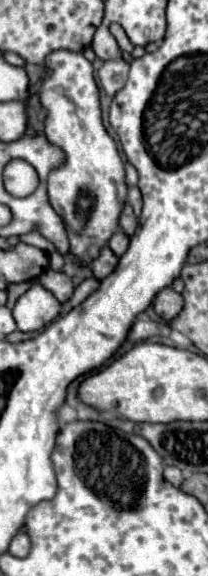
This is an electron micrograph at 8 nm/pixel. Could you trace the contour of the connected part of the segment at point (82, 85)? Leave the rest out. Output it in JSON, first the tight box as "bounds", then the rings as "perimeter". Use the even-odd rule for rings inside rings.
{"bounds":[39,51,127,263],"perimeter":[[[51,51],[45,57],[45,69],[47,75],[39,89],[39,99],[45,109],[43,135],[65,153],[63,165],[49,173],[49,201],[67,227],[71,253],[77,259],[85,259],[83,263],[89,263],[99,255],[101,245],[119,229],[119,213],[127,199],[125,169],[115,141],[103,127],[99,89],[85,55]]]}

